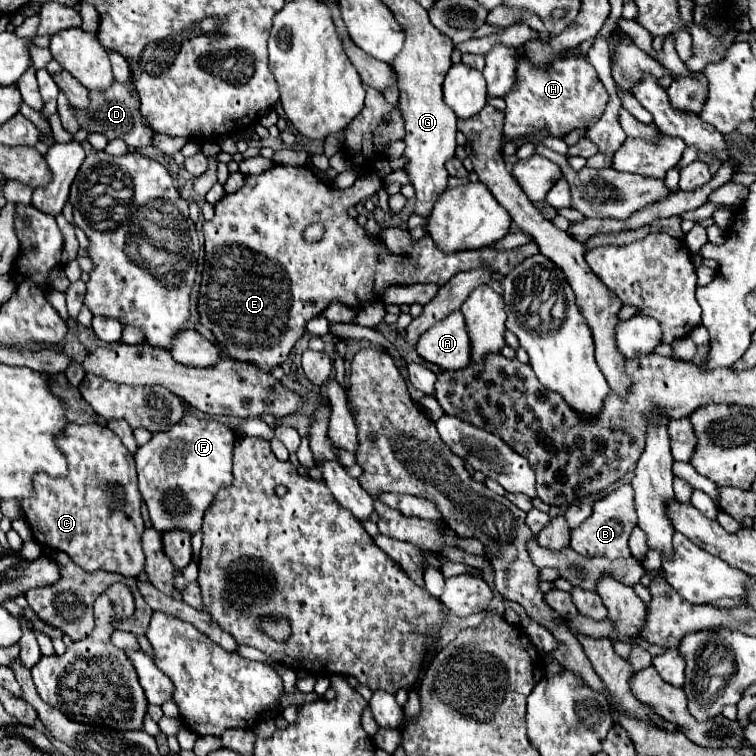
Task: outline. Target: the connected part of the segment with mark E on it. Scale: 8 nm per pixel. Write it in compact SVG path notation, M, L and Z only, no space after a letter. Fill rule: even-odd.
M274 164L270 170L258 176L246 176L246 182L234 194L226 194L214 208L216 214L210 222L204 222L204 272L200 282L198 296L198 312L200 322L214 332L224 348L220 352L224 358L236 360L252 360L264 370L272 370L280 366L294 342L306 332L306 322L318 314L322 314L330 302L342 302L352 310L362 310L376 300L382 300L384 292L390 286L412 286L412 284L436 284L444 286L454 274L464 270L474 270L480 264L492 266L492 270L500 274L508 274L512 266L524 262L524 258L538 252L536 242L528 242L516 250L464 250L446 254L438 250L434 240L426 234L420 240L412 240L410 252L394 254L386 248L380 236L366 234L364 226L360 226L354 218L348 216L346 208L354 206L376 194L382 188L382 180L370 172L360 176L354 186L344 190L334 190L326 186L318 176L314 176L306 166L282 166ZM320 222L324 226L324 236L318 242L308 242L304 238L306 226Z

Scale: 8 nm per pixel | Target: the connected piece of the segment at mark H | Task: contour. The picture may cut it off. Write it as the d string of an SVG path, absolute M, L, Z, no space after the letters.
M520 56L516 74L518 74L516 86L510 90L510 94L504 96L506 138L536 134L544 128L550 130L552 136L562 138L574 128L594 124L608 102L608 92L588 60L558 58L548 68L532 68L532 64L524 56Z

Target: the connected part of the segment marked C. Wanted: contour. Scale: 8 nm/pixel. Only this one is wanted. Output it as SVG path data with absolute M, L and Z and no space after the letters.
M68 424L60 438L60 448L68 458L68 476L64 480L48 478L48 474L36 474L36 494L28 502L20 502L26 522L32 526L34 540L40 546L50 546L54 550L66 552L80 568L108 570L122 576L138 576L144 572L144 552L142 552L142 532L144 522L140 514L140 492L136 482L134 456L126 450L122 440L114 436L108 426L102 424Z

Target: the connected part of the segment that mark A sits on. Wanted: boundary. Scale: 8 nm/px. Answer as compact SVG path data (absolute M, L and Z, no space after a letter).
M454 310L444 320L436 322L416 342L418 354L444 370L460 370L468 366L470 348L472 342L468 338L466 320L460 310Z

